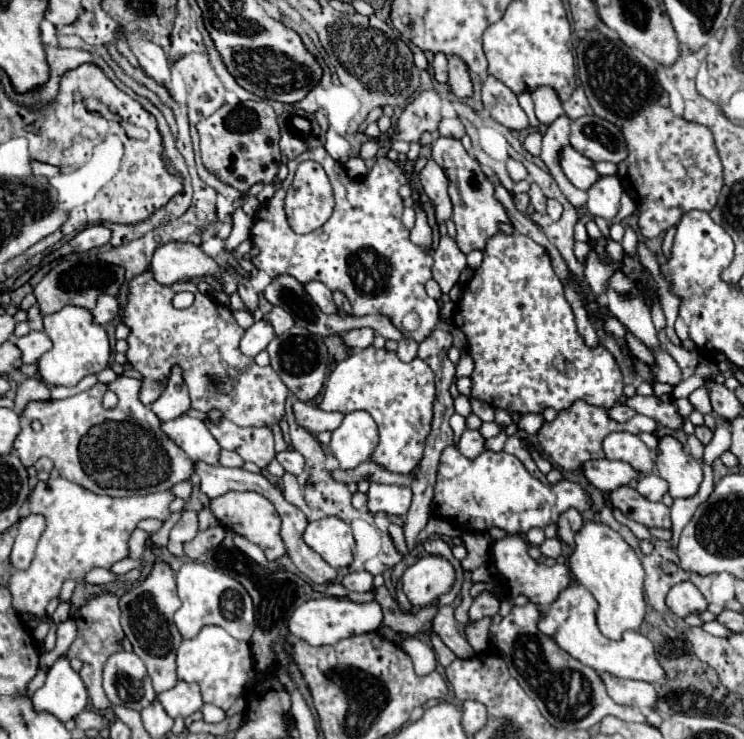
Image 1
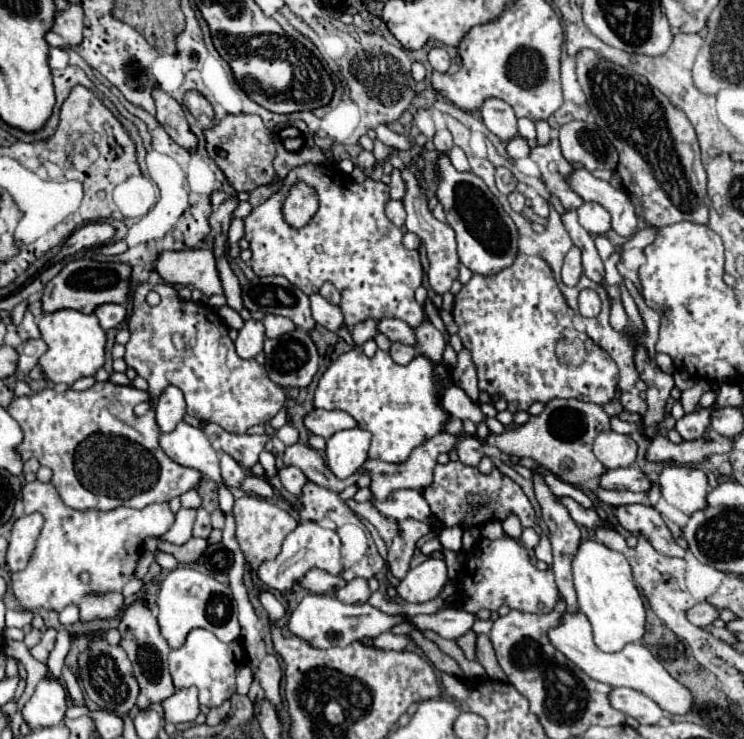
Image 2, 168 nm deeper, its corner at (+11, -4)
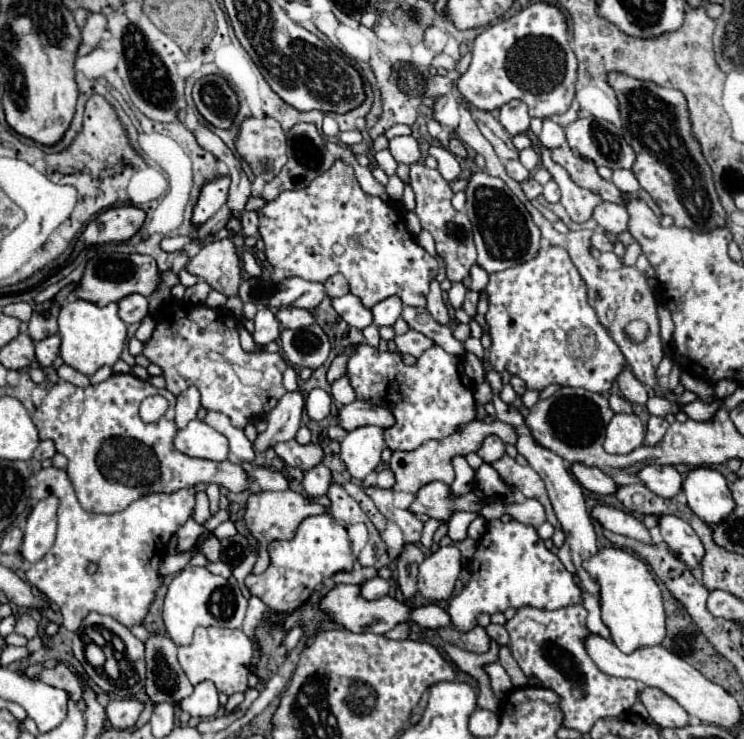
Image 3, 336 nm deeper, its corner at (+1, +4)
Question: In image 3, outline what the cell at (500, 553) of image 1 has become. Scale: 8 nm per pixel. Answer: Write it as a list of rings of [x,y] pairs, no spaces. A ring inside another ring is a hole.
[[[488,520],[486,522],[486,532],[478,540],[476,554],[472,558],[472,576],[466,588],[454,596],[448,604],[448,614],[452,620],[452,626],[458,632],[468,632],[476,626],[478,614],[494,614],[494,612],[504,612],[506,608],[522,608],[522,606],[532,606],[540,610],[556,610],[572,604],[582,602],[582,590],[576,586],[574,576],[564,568],[564,564],[558,560],[556,554],[552,554],[546,546],[544,540],[536,534],[536,530],[528,524],[510,520],[510,522],[500,522],[500,520]]]

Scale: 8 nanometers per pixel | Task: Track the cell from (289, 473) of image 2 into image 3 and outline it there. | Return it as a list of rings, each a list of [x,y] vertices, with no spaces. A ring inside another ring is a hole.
[[[318,464],[314,468],[310,468],[302,480],[302,486],[304,490],[308,492],[308,496],[312,498],[318,498],[318,496],[324,496],[328,492],[332,484],[332,472],[324,466],[324,464]]]

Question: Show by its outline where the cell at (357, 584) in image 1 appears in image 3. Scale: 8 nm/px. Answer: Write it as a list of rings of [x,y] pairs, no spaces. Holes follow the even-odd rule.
[[[380,576],[368,580],[366,584],[362,584],[362,596],[366,600],[376,600],[376,598],[382,598],[388,594],[388,582],[382,580]]]

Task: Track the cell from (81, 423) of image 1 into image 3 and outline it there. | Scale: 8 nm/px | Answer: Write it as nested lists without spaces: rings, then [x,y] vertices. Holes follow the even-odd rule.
[[[112,374],[108,380],[86,388],[58,380],[48,388],[32,420],[40,438],[54,440],[56,452],[68,458],[68,476],[74,484],[78,502],[88,512],[122,512],[144,494],[170,494],[180,488],[194,488],[202,482],[214,482],[232,492],[248,490],[252,482],[240,464],[232,464],[230,460],[212,462],[190,458],[174,448],[172,440],[178,430],[174,424],[174,402],[176,398],[166,388],[154,388],[150,382],[132,374]],[[152,394],[162,394],[170,402],[170,408],[158,422],[146,424],[138,416],[138,406]]]

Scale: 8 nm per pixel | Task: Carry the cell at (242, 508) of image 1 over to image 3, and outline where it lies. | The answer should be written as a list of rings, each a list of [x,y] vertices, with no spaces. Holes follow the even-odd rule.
[[[284,490],[284,492],[258,492],[252,494],[248,498],[246,504],[246,526],[252,532],[252,536],[258,540],[260,544],[260,554],[258,554],[258,562],[252,570],[252,574],[262,574],[266,570],[266,566],[270,564],[268,560],[268,552],[266,546],[274,540],[290,540],[298,528],[298,524],[306,518],[306,516],[314,516],[314,514],[326,514],[328,510],[324,506],[320,506],[318,502],[312,502],[308,496],[302,496],[294,490]]]

